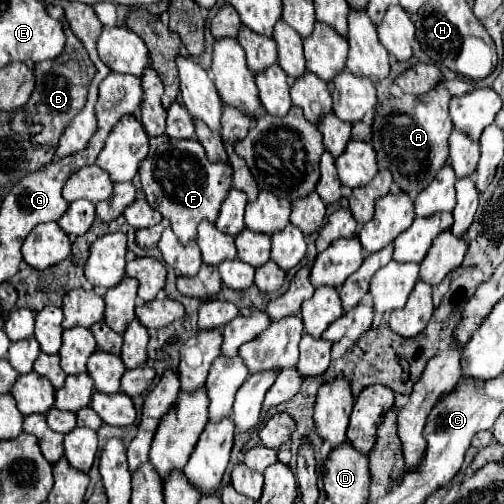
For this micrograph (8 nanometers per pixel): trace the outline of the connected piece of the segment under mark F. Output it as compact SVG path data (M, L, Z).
M181 140L181 142L167 142L161 144L155 152L153 158L147 158L141 162L139 168L139 176L141 176L141 184L143 184L143 192L145 198L149 202L151 208L159 210L163 214L163 218L167 218L171 222L171 228L175 232L175 236L179 238L179 242L187 244L191 240L197 238L197 226L201 220L209 220L211 224L217 220L219 216L219 208L223 204L223 200L227 198L231 186L231 174L233 168L229 164L223 162L209 162L205 156L205 150L201 146L199 140Z

